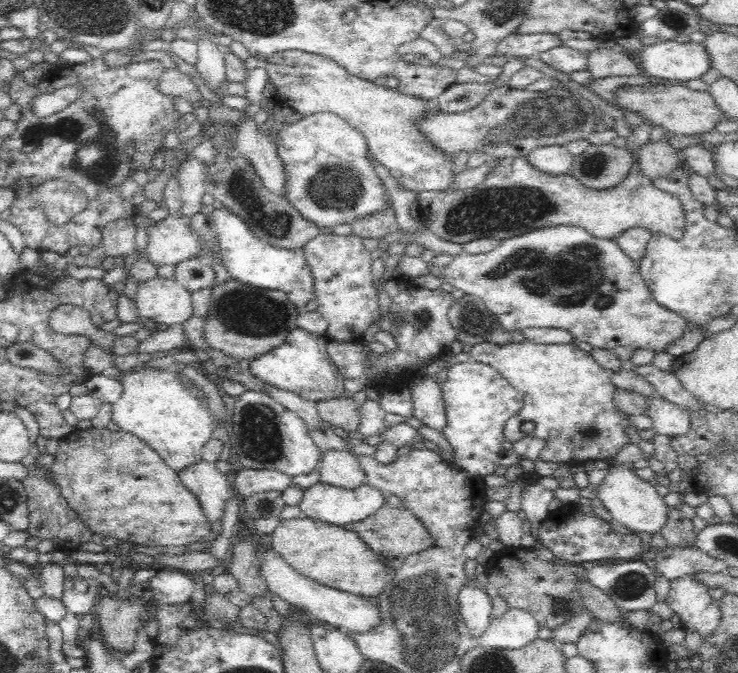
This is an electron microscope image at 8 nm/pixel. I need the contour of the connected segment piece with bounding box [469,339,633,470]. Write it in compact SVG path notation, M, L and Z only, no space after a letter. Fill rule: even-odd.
M527 339L503 344L481 342L474 345L469 353L471 360L494 368L522 395L524 406L519 412L520 418L534 422L536 428L533 436L545 442L540 450L540 460L560 462L569 470L596 460L610 462L612 456L633 439L624 431L630 424L628 416L613 403L617 388L611 379L612 371L602 368L591 353L582 351L577 345L543 345ZM614 429L619 430L618 434L614 434Z

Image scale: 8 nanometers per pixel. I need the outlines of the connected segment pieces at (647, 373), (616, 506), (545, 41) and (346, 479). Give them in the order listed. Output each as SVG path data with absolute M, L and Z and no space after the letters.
M652 363L644 366L636 365L633 371L642 375L654 387L655 393L662 398L688 409L696 406L696 399L682 387L674 373L659 370Z
M615 464L606 470L604 480L596 487L597 498L604 504L604 507L614 516L614 521L619 522L635 530L636 533L654 535L665 526L667 520L667 505L650 483L650 480L643 479L636 473L632 464Z
M510 34L500 42L497 52L512 58L528 57L537 58L540 54L560 48L563 45L562 36L549 34Z
M346 450L330 451L318 464L320 483L353 490L365 483L365 474L358 457Z

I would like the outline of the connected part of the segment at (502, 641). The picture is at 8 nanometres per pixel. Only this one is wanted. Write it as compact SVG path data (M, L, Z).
M509 608L500 618L491 621L484 635L475 638L475 647L519 650L537 640L538 632L538 623L532 614Z

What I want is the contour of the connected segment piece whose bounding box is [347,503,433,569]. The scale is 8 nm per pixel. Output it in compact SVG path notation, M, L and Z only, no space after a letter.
M388 503L366 520L354 522L347 528L356 532L370 550L382 559L384 565L394 569L400 569L400 566L406 562L406 558L427 550L433 544L426 528L414 517L414 514L407 509L392 508Z

